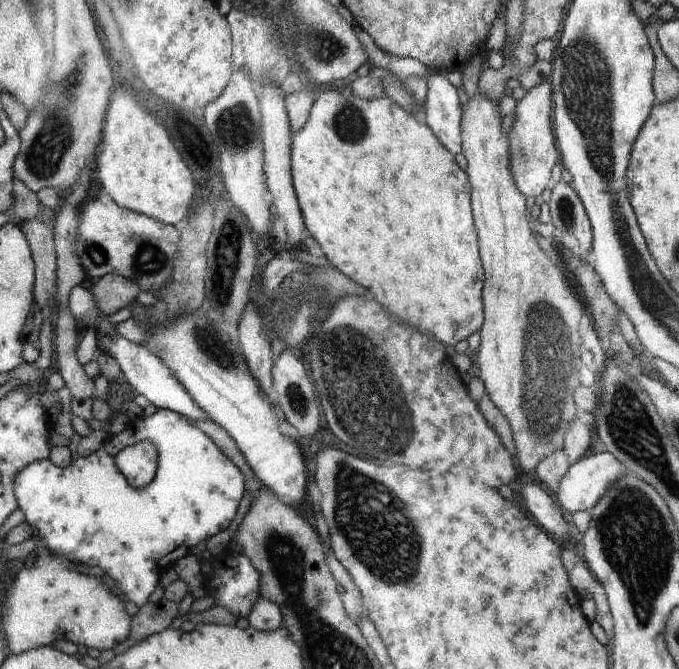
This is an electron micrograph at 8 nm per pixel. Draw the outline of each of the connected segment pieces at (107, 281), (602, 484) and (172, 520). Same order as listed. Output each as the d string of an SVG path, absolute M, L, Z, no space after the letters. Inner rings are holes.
M106 274L96 281L91 294L98 310L107 317L130 306L140 294L140 288L138 282L117 274Z
M604 452L604 454L589 453L582 460L578 460L578 462L569 465L568 472L560 480L556 498L560 501L561 508L564 508L564 510L572 514L580 512L580 510L592 510L598 504L598 500L606 494L606 490L616 480L622 478L624 472L626 472L626 468L612 454L608 454L608 452Z
M158 408L149 416L134 419L131 429L118 439L105 440L98 452L86 458L75 455L68 468L57 467L49 458L28 464L16 474L12 488L18 510L24 514L25 521L35 528L38 538L42 538L45 549L74 564L98 566L102 572L110 574L110 578L126 594L122 599L139 607L148 602L162 574L173 566L170 562L190 554L196 544L204 540L207 542L232 524L244 496L245 482L244 474L202 430L188 424L184 416L177 412ZM146 440L152 442L158 452L158 468L154 482L136 490L116 468L114 458L123 448Z

